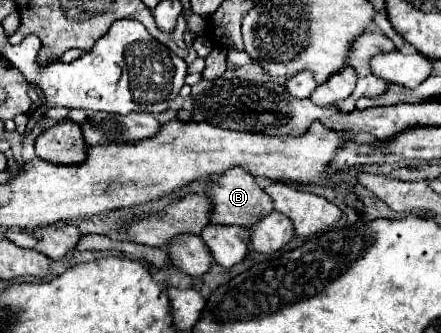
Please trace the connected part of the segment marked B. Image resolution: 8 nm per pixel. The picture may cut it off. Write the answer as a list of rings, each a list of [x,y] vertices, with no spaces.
[[[232,167],[222,175],[216,175],[206,181],[204,195],[210,199],[210,221],[216,225],[240,225],[252,227],[256,221],[274,211],[272,199],[264,193],[264,189],[254,181],[252,175],[244,173],[240,167]]]

